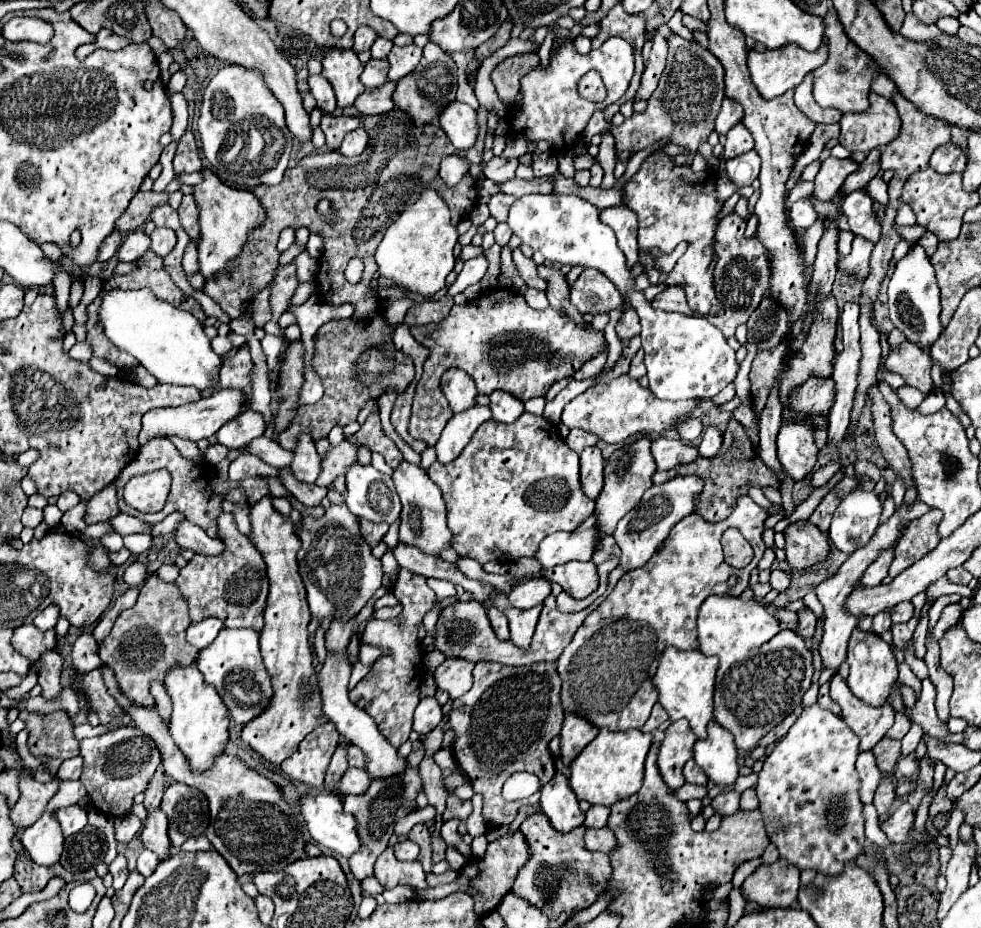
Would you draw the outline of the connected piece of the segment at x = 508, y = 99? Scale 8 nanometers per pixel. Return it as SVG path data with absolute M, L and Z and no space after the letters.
M518 54L512 58L502 60L494 72L492 72L492 82L496 86L498 98L504 104L512 104L518 90L520 90L520 78L526 76L532 68L538 66L538 56L536 54Z

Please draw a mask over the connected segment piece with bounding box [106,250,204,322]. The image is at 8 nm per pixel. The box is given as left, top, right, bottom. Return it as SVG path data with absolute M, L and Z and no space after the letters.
M148 250L138 260L138 266L140 268L136 272L132 272L128 276L114 276L114 278L106 280L106 284L110 282L110 288L122 288L122 290L150 288L154 292L154 296L158 296L160 300L166 300L176 308L188 310L200 322L204 322L202 306L198 306L198 302L194 302L194 298L190 298L188 294L182 294L182 290L178 290L178 286L174 286L170 274L166 274L166 270L164 270L164 260L158 254Z

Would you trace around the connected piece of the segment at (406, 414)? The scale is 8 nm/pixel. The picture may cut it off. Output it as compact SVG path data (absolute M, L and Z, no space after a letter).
M420 372L416 374L416 378L412 380L412 384L402 392L398 394L394 407L391 413L391 423L395 428L396 432L400 434L400 438L404 442L408 442L416 452L422 452L426 448L426 444L422 442L416 442L410 434L408 434L408 418L410 418L410 406L412 406L412 398L414 398L414 388L416 388L416 382L418 382L418 376Z

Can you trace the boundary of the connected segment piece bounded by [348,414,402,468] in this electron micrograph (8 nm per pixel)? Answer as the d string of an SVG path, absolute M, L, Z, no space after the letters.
M372 414L372 416L360 426L360 430L358 430L354 436L348 436L348 440L350 440L350 442L366 444L370 450L380 452L390 468L396 468L396 466L400 464L400 460L402 460L402 454L400 454L400 450L396 448L396 444L382 432L378 414Z

